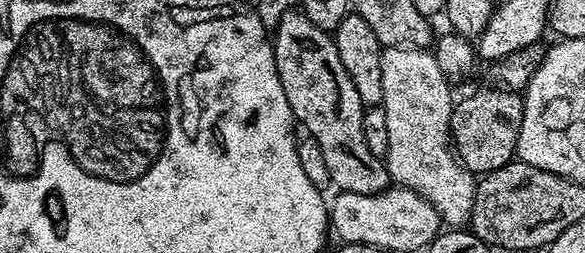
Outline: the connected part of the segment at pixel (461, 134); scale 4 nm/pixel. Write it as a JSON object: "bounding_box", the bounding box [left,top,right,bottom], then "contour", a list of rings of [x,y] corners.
{"bounding_box":[450,87,525,175],"contour":[[[484,87],[478,93],[456,102],[450,119],[452,144],[461,164],[474,175],[484,175],[514,160],[519,139],[519,127],[523,127],[525,98],[510,89]]]}

